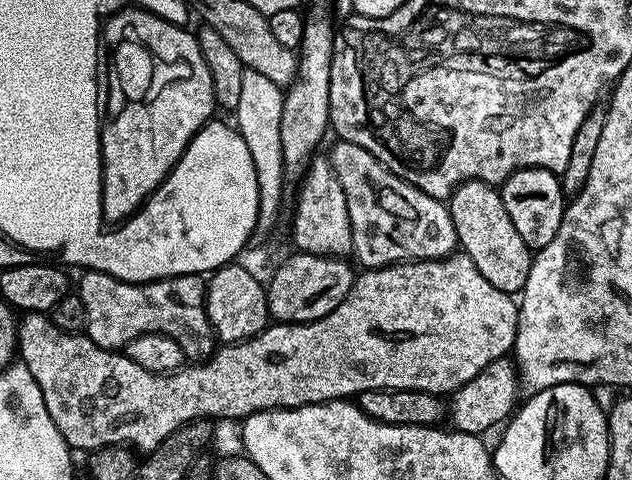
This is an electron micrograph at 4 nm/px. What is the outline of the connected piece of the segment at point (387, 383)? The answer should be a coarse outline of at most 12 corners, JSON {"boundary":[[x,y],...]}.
{"boundary":[[465,254],[367,268],[332,314],[177,372],[27,312],[17,355],[71,449],[149,454],[511,351]]}

